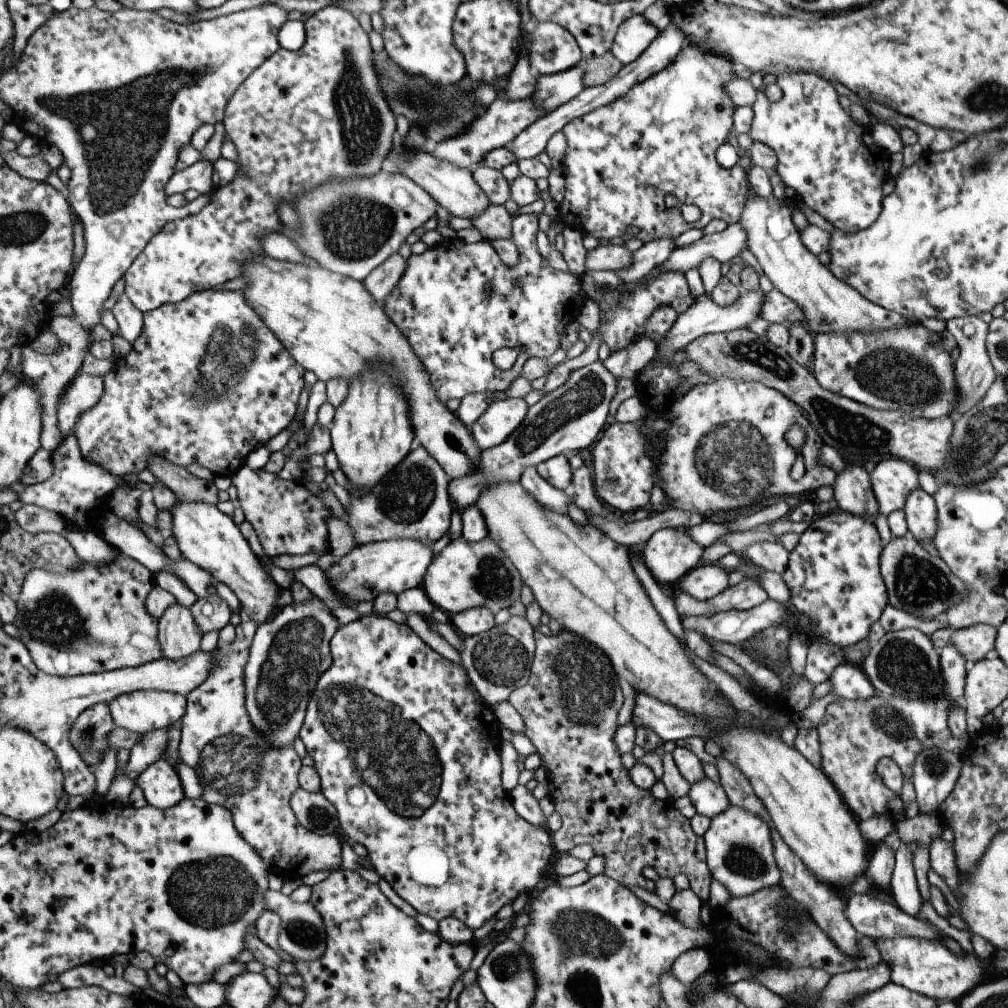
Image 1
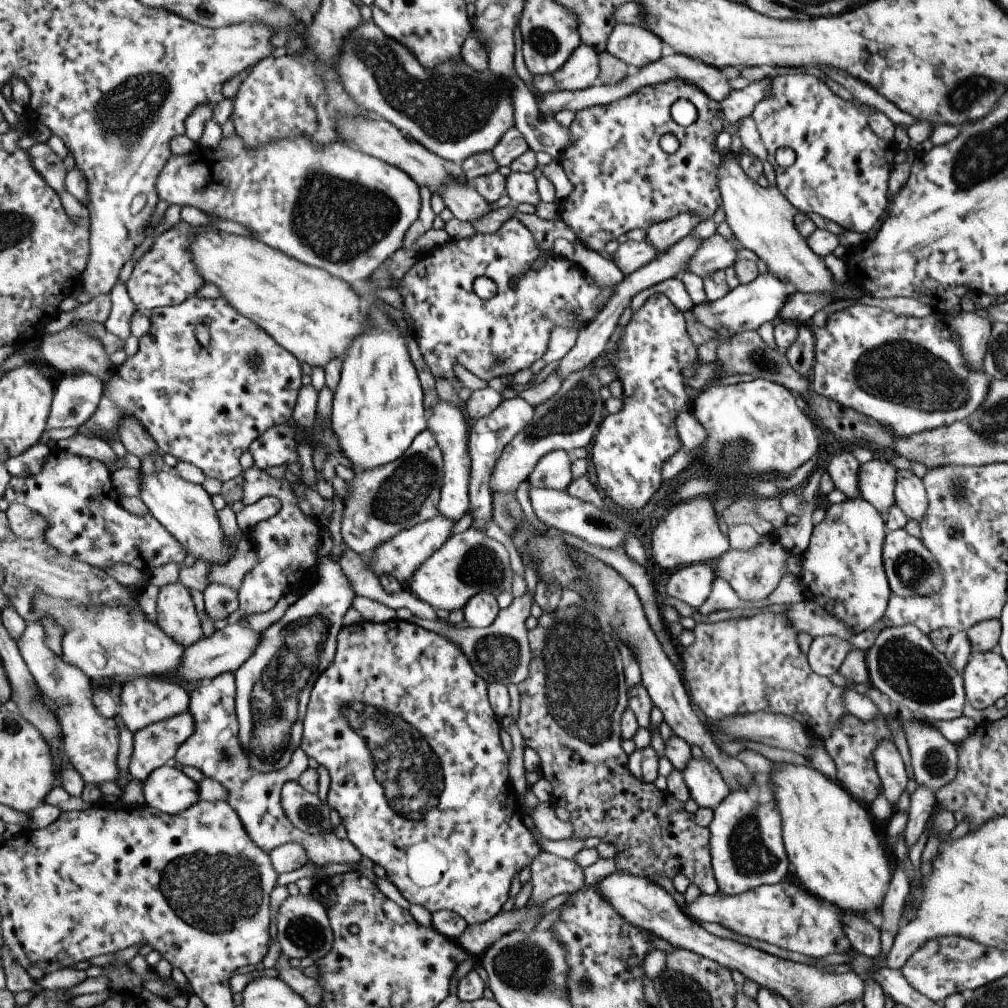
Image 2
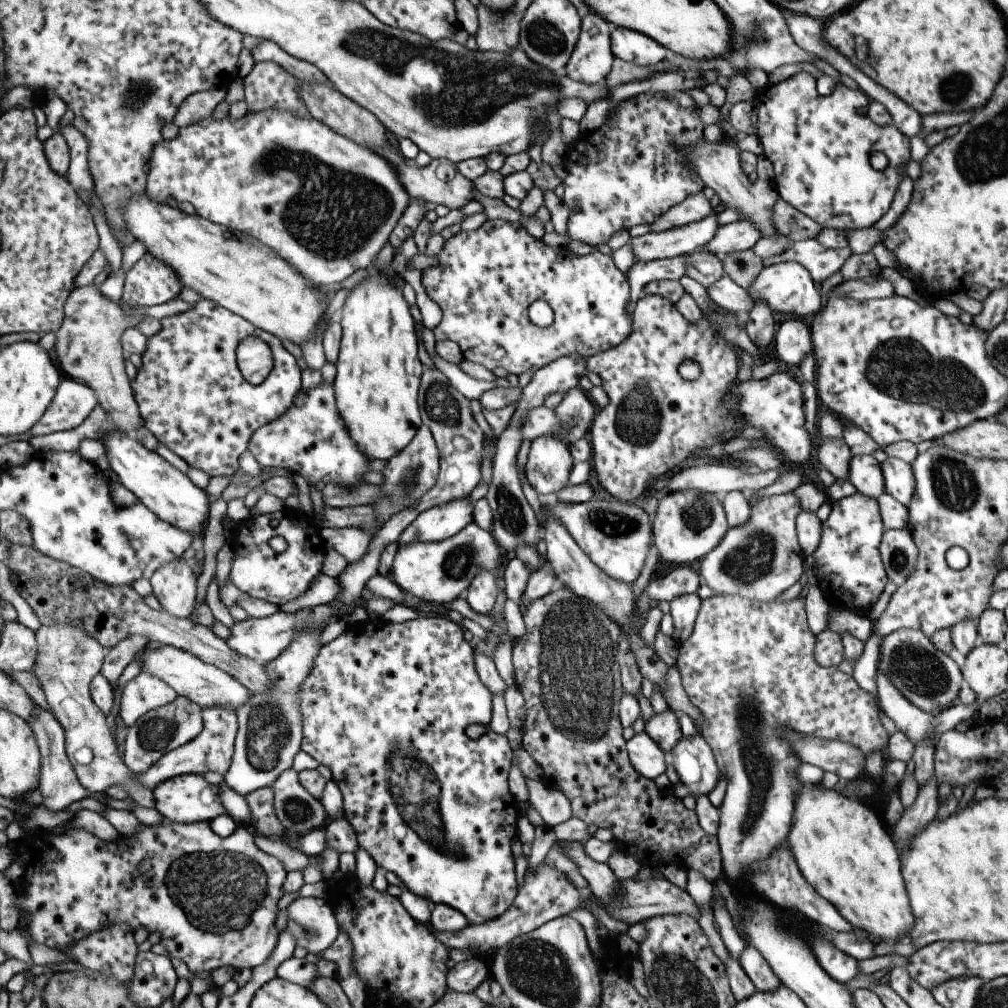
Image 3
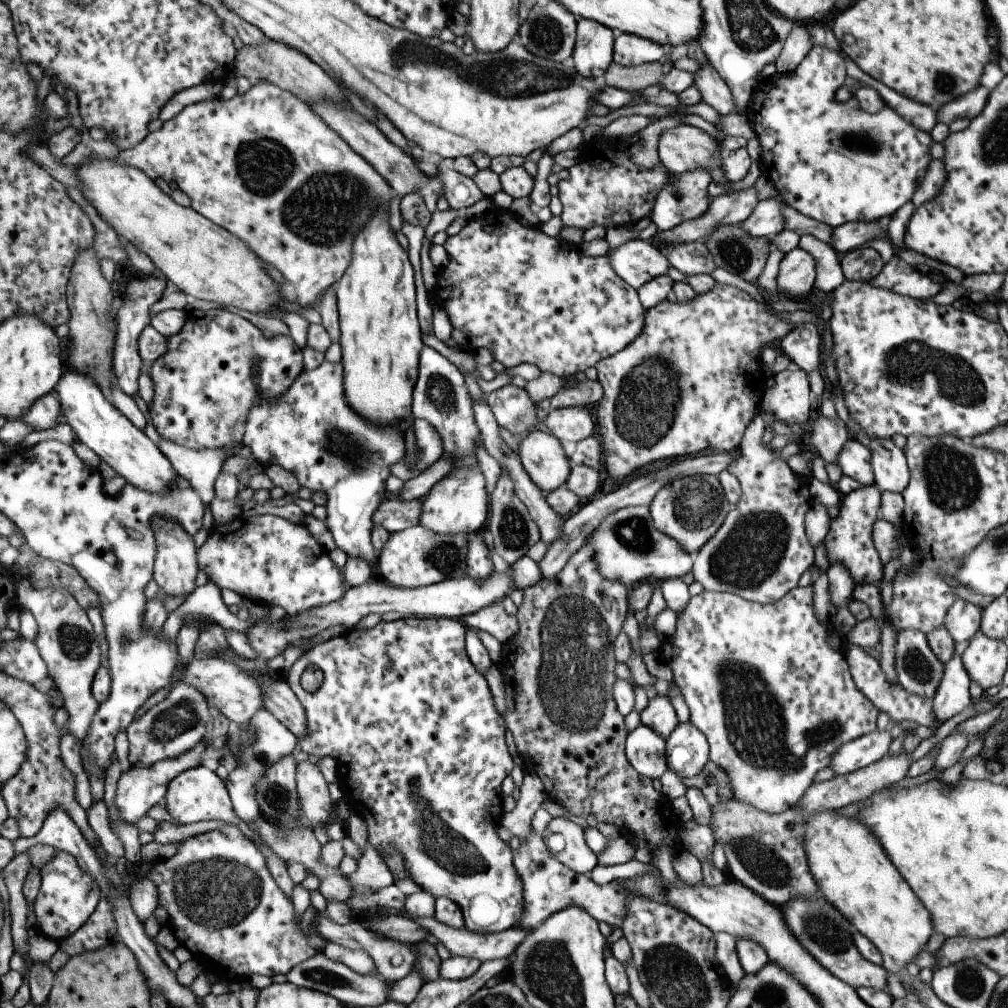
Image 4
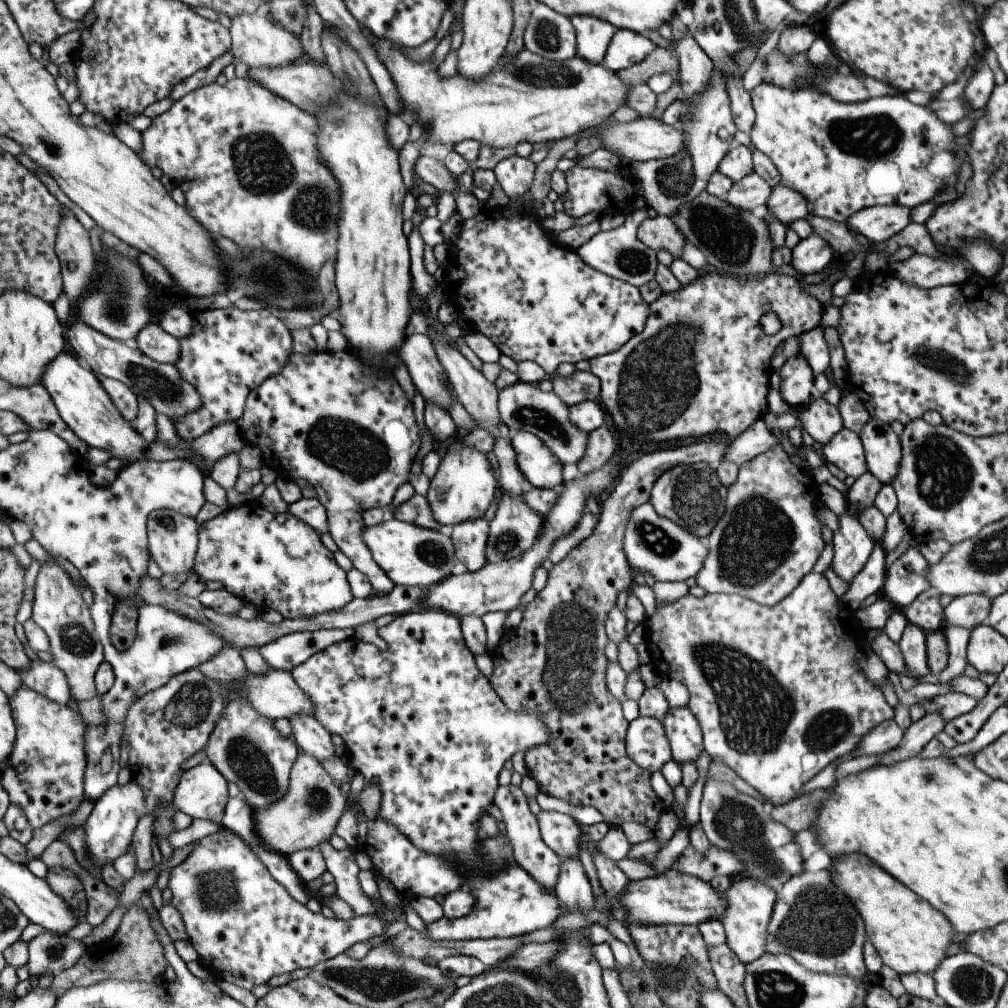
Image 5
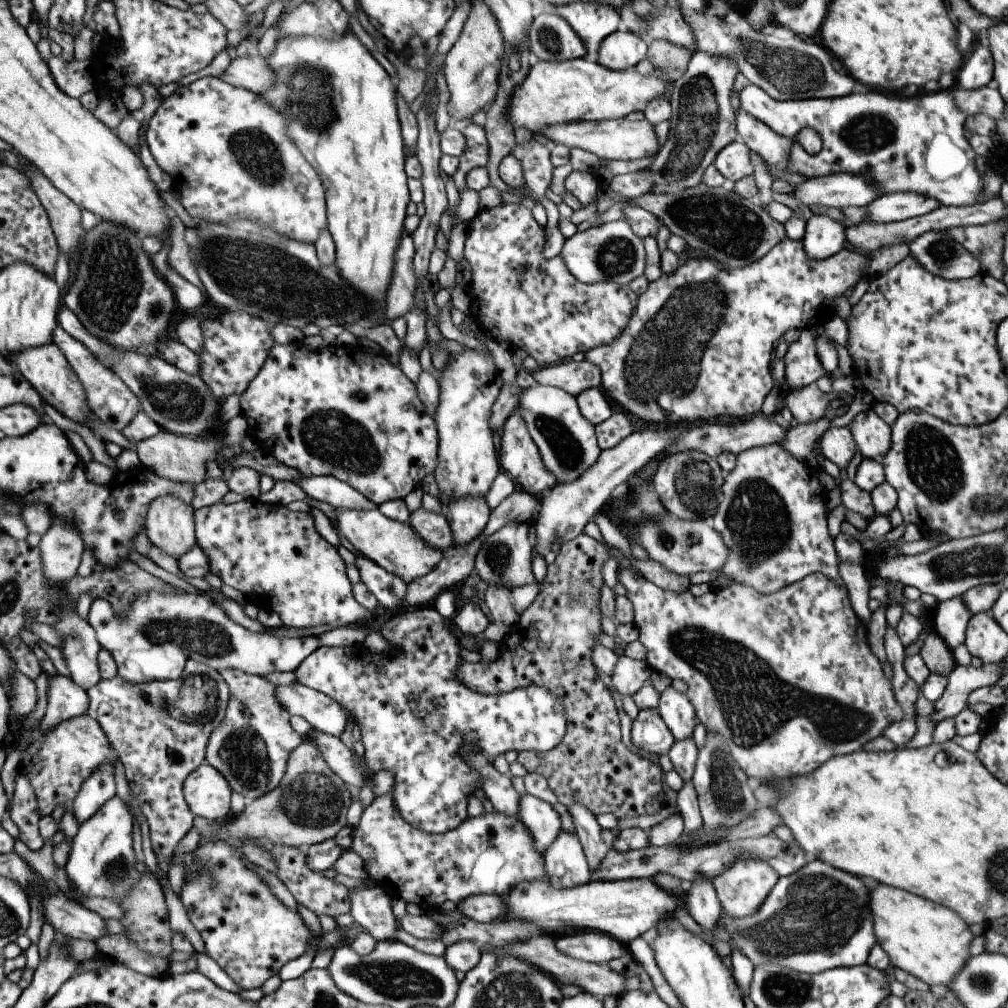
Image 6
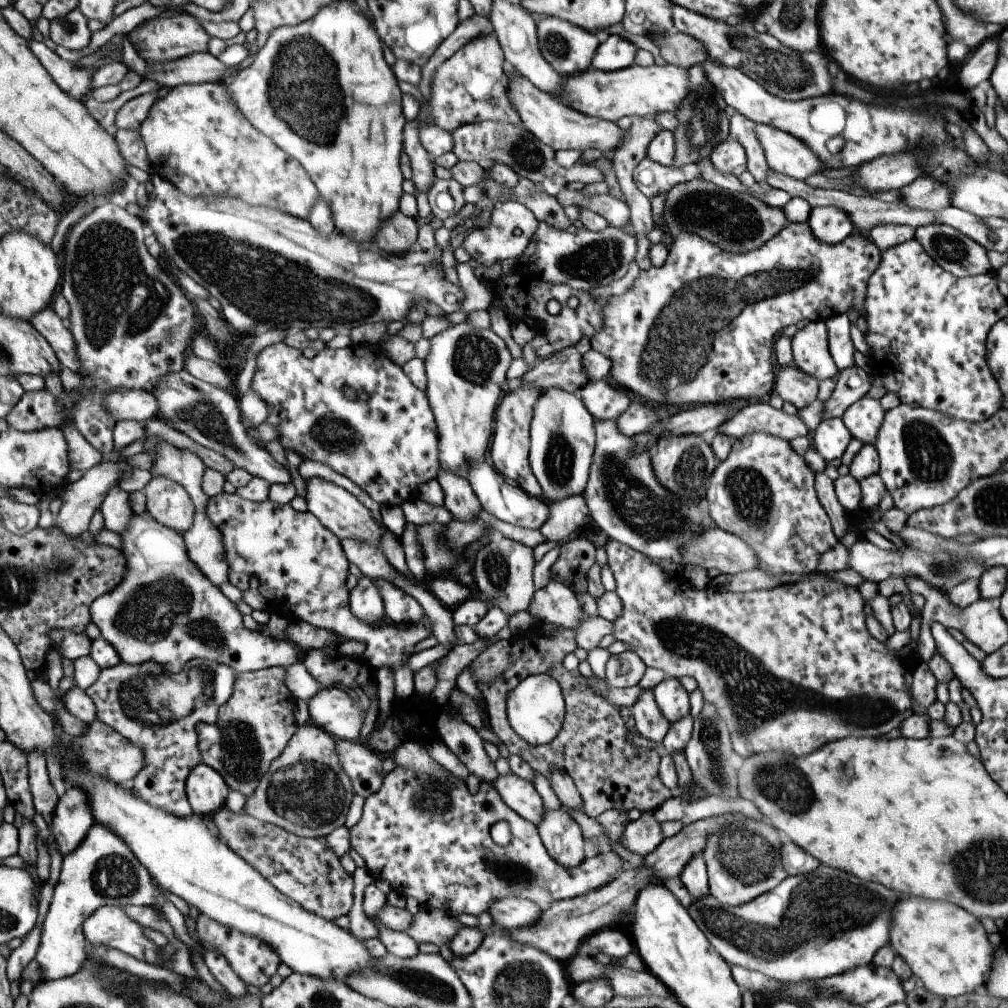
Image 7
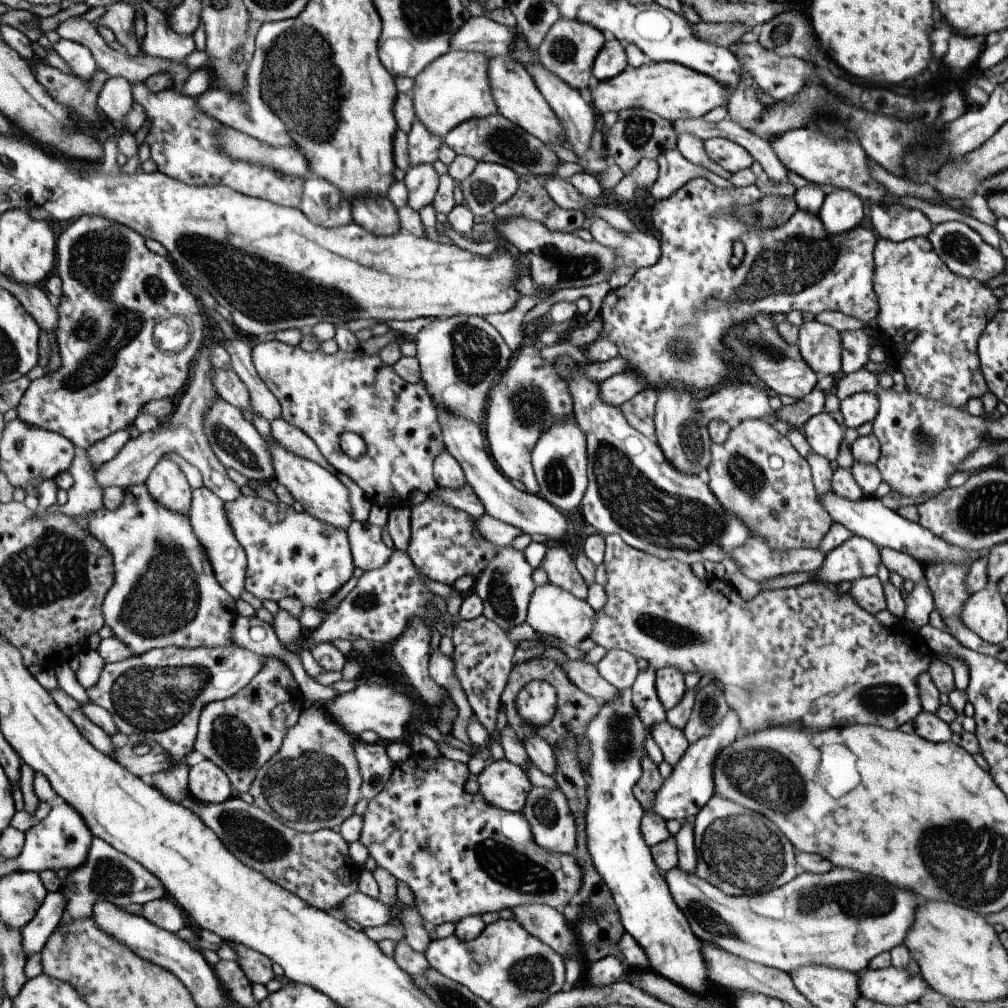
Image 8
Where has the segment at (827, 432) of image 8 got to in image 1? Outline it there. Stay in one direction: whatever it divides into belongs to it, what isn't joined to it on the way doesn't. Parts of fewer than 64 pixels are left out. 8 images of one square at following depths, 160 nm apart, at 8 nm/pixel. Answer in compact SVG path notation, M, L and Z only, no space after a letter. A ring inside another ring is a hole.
M881 459L868 475L869 486L873 492L873 498L877 502L877 516L873 524L881 547L891 540L891 534L887 525L887 516L895 510L900 510L911 490L919 488L917 480L918 469L901 459Z

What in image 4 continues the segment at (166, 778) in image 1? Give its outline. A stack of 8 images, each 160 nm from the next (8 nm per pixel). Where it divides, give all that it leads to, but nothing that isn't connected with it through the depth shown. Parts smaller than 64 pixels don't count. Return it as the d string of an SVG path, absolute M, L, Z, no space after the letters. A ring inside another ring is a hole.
M203 767L189 769L174 778L168 788L165 801L168 813L178 824L195 824L201 820L223 820L231 825L237 825L239 830L263 852L266 847L261 844L259 837L247 826L246 822L237 814L232 795L228 791L227 782L221 780L213 770ZM369 842L366 851L362 852L361 860L356 862L356 870L347 876L353 886L370 886L376 889L393 885L395 879L385 859Z

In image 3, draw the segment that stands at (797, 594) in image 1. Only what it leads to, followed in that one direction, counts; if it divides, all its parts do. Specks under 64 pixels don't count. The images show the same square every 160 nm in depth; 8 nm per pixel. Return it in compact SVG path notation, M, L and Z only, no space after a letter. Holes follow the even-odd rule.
M855 491L830 502L830 513L821 522L819 542L811 554L818 580L816 587L830 608L864 616L879 598L888 581L878 551L883 531L875 499Z

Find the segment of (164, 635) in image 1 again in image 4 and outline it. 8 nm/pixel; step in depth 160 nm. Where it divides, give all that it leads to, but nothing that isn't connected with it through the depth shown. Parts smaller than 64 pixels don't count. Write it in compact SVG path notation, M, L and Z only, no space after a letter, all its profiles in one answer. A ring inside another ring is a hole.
M157 515L152 522L154 534L158 542L158 553L154 569L154 580L157 582L160 590L163 590L169 596L185 596L186 598L197 588L198 550L193 542L193 538L188 532L185 532L178 522L170 521L161 515Z

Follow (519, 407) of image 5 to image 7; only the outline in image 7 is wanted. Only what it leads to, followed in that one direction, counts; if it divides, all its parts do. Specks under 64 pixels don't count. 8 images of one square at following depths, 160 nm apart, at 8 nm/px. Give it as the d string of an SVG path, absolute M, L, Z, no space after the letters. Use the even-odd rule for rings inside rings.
M551 387L535 399L528 428L528 463L545 501L584 492L594 451L593 423L593 417L575 393Z

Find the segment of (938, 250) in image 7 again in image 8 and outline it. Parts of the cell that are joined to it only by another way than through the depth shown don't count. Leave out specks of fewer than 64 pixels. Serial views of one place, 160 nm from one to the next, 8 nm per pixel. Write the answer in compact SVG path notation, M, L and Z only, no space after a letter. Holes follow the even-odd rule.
M945 221L931 227L924 236L943 265L954 274L965 278L974 278L984 283L992 276L997 276L1004 267L1003 255L985 243L970 227L959 221Z

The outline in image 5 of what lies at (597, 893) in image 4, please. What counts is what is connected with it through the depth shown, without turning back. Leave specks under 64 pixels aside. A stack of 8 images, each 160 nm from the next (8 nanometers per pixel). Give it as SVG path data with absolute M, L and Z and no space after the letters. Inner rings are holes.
M507 785L494 795L495 815L505 826L505 837L511 846L511 860L517 863L537 884L553 892L561 866L559 858L544 842L538 831L536 816L528 809L526 796L517 786Z

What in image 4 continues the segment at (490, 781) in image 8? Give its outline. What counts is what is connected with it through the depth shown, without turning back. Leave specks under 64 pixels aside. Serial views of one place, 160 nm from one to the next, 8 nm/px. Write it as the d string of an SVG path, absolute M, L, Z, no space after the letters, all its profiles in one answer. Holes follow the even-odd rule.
M563 817L551 818L542 841L549 852L570 871L585 875L598 864L596 854L587 846L583 828Z

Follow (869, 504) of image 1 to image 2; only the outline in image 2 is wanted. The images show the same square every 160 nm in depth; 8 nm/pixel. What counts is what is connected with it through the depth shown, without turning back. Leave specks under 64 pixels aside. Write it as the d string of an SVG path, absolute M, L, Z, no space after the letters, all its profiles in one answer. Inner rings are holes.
M849 452L833 456L823 464L824 470L831 477L835 489L842 492L846 499L859 497L858 470L860 463Z

